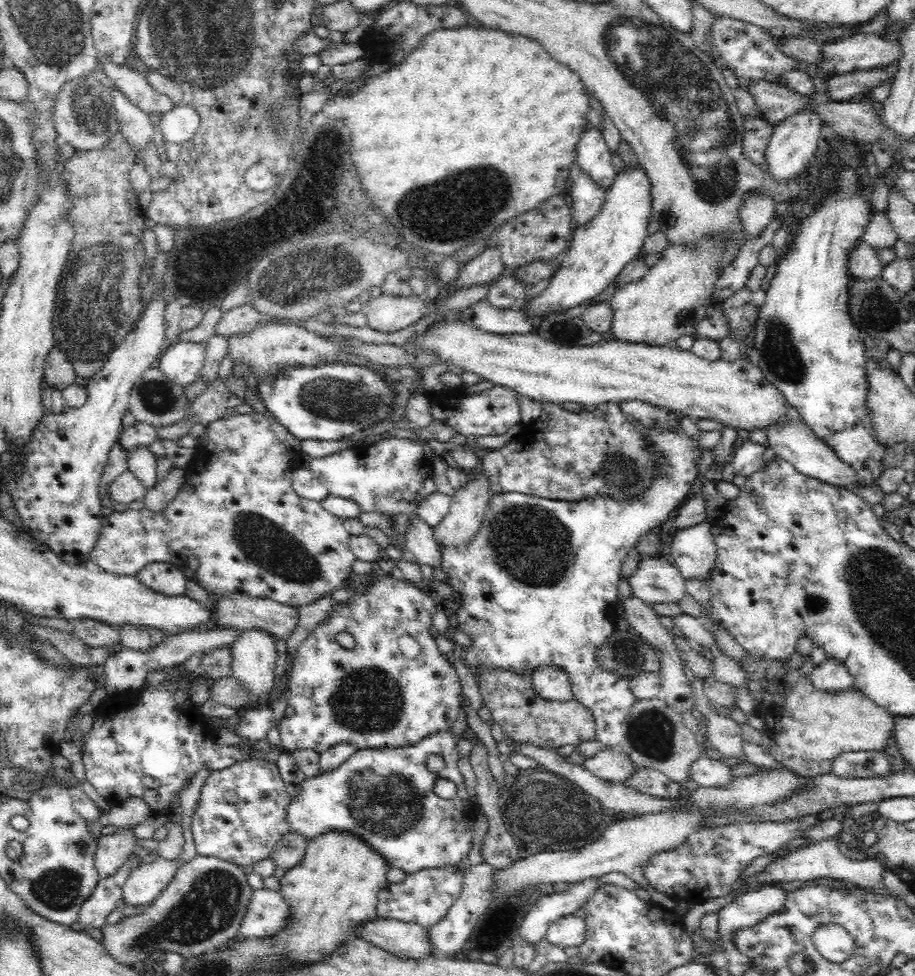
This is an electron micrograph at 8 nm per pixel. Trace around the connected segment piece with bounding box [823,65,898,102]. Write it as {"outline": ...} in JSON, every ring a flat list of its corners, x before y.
{"outline":[[898,65,886,70,862,70,840,75,828,76,825,86,825,99,832,102,844,102,857,99,863,94,870,93,871,88,880,81,893,80,893,74]]}

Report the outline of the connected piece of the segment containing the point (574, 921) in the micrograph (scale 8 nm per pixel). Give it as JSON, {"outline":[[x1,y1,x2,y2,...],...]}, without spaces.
{"outline":[[566,915,548,925,545,940,552,946,570,948,585,942,585,919,576,915]]}

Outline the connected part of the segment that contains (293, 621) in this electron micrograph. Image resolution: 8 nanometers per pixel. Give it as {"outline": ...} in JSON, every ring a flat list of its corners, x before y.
{"outline":[[227,594,218,605,214,605,214,620,212,627,234,627,249,631,256,629,276,635,279,639,287,640,296,630,300,614,296,608,279,604,267,599,252,599,246,594]]}

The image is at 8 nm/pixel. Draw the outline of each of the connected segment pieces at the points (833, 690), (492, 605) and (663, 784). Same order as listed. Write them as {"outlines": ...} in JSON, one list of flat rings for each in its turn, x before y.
{"outlines":[[[827,658,816,665,808,679,818,692,828,695,850,692,854,687,854,679,848,669,832,658]],[[653,424,648,425,647,427,644,425,638,425,638,429,640,429,639,434,641,434,641,440,643,440,643,446,645,447,645,450,647,450,647,454,651,456,652,460,656,460,656,464,653,465,654,468,654,476,652,476,652,480,648,483,648,486,646,486,646,489,644,492,640,494,636,494,636,496,630,496,625,497,620,500,618,497,612,497,612,496,594,496,594,497,585,497,584,500,550,500,547,497,532,497,532,496,525,496,516,492,508,492,505,494,496,494,492,495,492,498,490,498,488,509,484,518,484,523,482,524,482,527,480,528,480,531,476,534,476,537,462,550,456,551,456,549,453,550,453,548,448,549,440,549,442,551,442,562,440,562,440,568,446,573,447,583,453,588,453,590,456,592,456,594,459,595,461,599,461,606,458,612,456,612,456,622,458,622,458,628,470,638,470,646,463,647,462,650,462,662,464,662,464,666,467,666,469,668,470,672,472,674,476,675,480,670,484,670,484,668,488,668,490,671,504,671,504,672,511,672,512,674,520,675,520,676,530,676,532,677,532,672,538,670,538,668,542,667,556,667,559,668,562,672,565,672,568,675,568,678,571,680,572,685,572,694,573,698,575,699,575,702,578,704,581,704,585,707,586,710,590,711,592,713,592,716,594,717,594,730,593,730,593,741,598,742,598,744,602,744,602,746,608,746,608,749,613,747,619,747,619,743,622,741,623,737,623,723,627,719,628,712,630,712,630,708,634,706,637,702,636,695,632,693,632,689,630,688,630,678,629,676,620,674,619,672,614,671,608,671,608,669,605,669,603,667,603,664,600,663,598,652,600,652,600,648,604,646,608,642,608,639,614,632,616,632,616,621,619,619,617,615,617,606,619,602,618,597,618,584,620,584,620,573,622,568,622,562,624,562,624,559,634,548,637,548,637,545,639,544,639,541,643,539,644,536,647,536,653,529,662,528,663,524,668,520,668,516,670,516,670,512,672,510,676,511,678,510,687,500,688,494,690,494,690,490,692,490,692,486,696,484,696,478,699,478,698,474,698,468,700,468,700,458,702,458,702,452,704,452,703,448,700,448,700,442,697,440,694,440,694,438,690,438,686,432,684,432,681,428,670,428,670,427,664,427,664,425,659,424]],[[646,767,636,768,634,776,628,778,624,784,636,788,641,793,667,799,680,797,680,788,683,786,681,783,670,780,659,770]]]}

